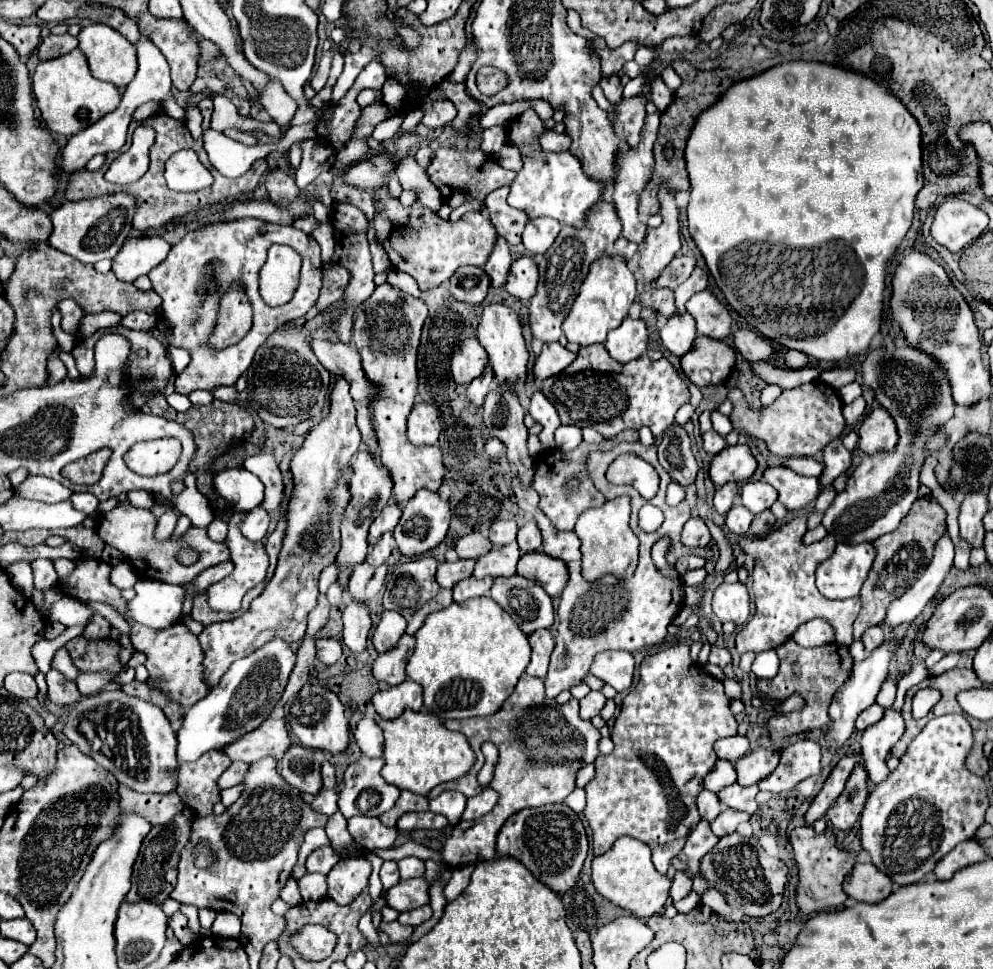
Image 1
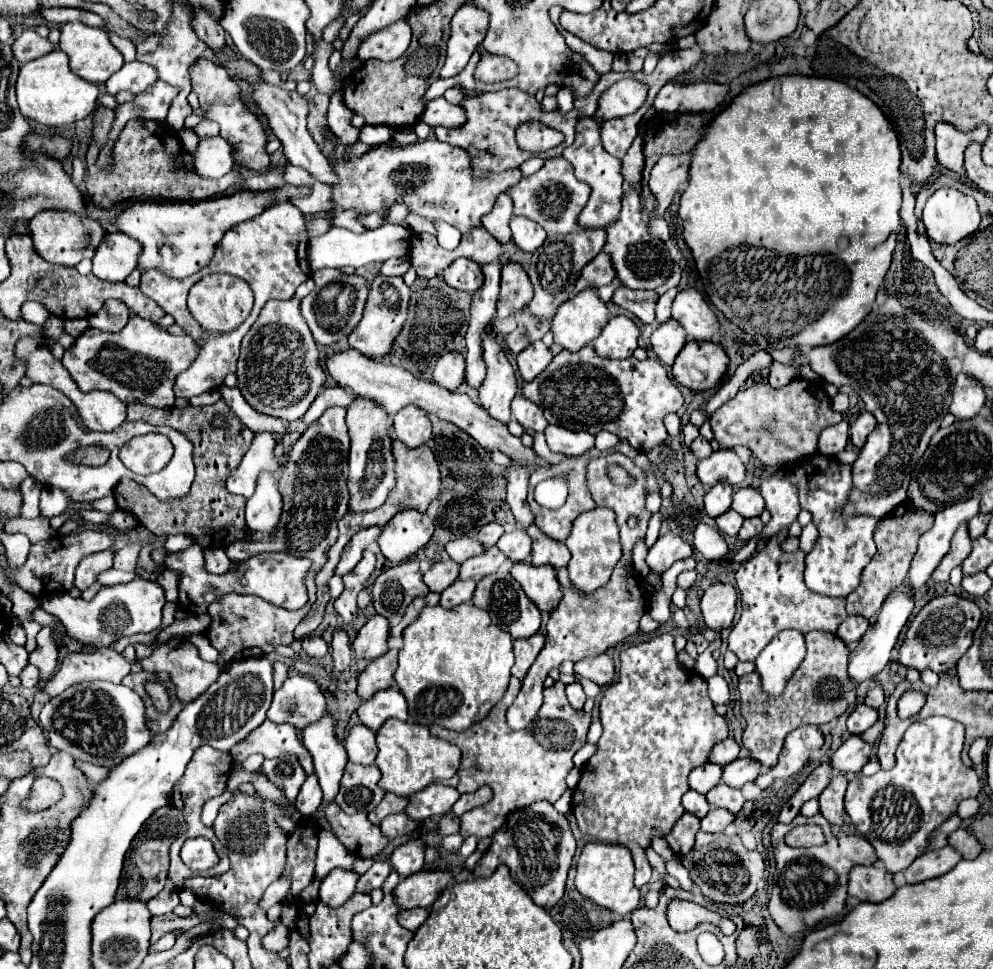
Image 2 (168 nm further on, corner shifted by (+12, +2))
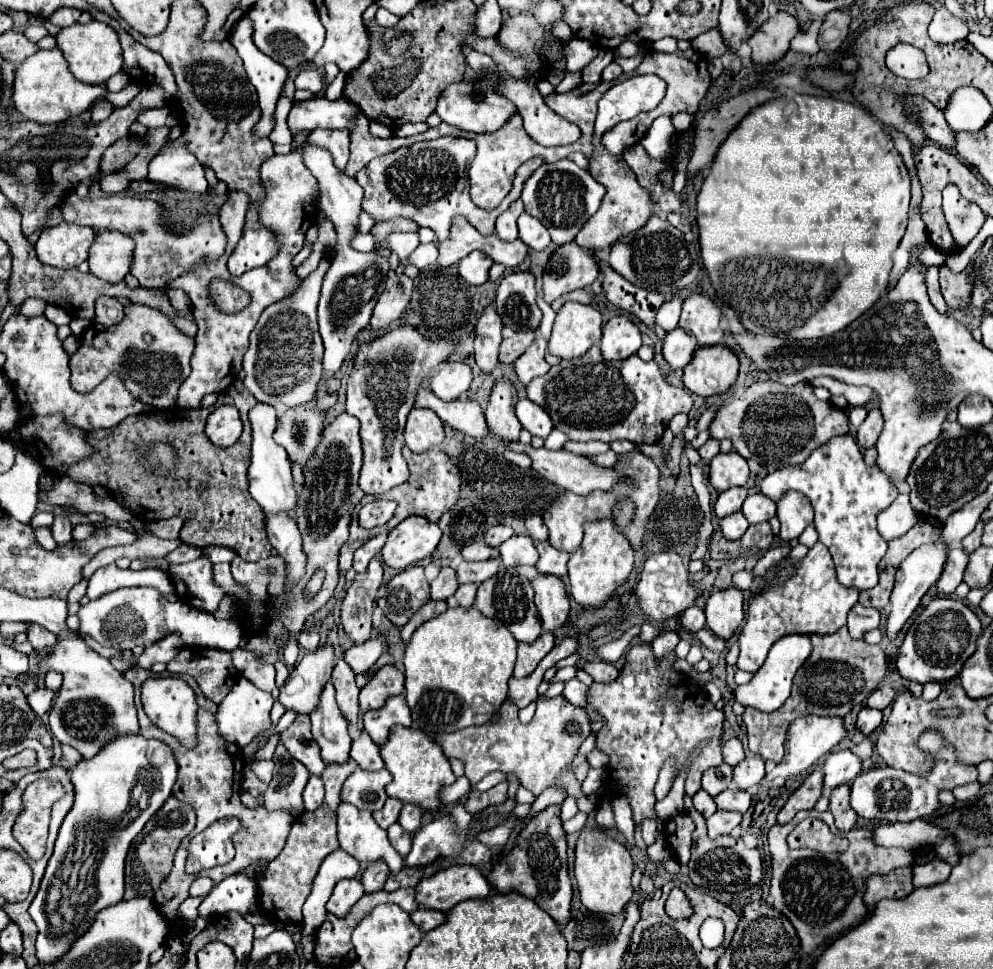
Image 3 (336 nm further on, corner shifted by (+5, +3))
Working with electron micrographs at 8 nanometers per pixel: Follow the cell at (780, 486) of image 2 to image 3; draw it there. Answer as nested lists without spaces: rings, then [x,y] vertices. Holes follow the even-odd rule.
[[[785,492],[777,502],[777,518],[781,522],[779,538],[783,542],[797,538],[813,520],[811,502],[801,492]]]

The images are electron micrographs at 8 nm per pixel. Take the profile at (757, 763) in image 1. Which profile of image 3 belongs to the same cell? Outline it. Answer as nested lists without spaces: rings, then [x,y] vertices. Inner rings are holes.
[[[747,756],[733,768],[733,782],[737,788],[747,790],[759,784],[765,776],[765,762],[759,756]]]

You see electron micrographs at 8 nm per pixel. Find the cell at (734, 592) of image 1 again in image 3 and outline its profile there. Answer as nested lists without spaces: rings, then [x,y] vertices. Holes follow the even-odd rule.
[[[739,588],[715,590],[705,604],[707,626],[723,640],[729,640],[743,622],[743,592]]]

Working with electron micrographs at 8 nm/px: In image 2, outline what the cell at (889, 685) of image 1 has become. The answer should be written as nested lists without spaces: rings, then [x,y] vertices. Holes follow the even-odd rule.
[[[880,685],[872,687],[872,689],[868,691],[868,695],[866,695],[864,703],[866,703],[868,707],[874,707],[874,709],[878,709],[878,707],[884,703],[884,689],[882,689]]]

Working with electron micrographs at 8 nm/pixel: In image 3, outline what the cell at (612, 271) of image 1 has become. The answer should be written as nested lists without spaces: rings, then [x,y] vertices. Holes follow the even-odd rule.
[[[565,302],[553,324],[549,352],[565,360],[579,358],[601,340],[601,328],[603,318],[595,306]]]

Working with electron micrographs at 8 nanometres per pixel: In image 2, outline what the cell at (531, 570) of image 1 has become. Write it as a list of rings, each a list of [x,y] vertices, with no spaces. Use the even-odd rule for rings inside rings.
[[[514,563],[512,577],[522,585],[528,599],[540,611],[554,611],[562,599],[562,587],[556,579],[556,571],[546,567],[534,567],[530,563]]]

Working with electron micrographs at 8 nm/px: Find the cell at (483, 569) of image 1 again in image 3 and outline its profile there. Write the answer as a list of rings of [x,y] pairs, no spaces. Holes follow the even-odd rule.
[[[495,558],[495,560],[483,560],[483,562],[461,562],[459,568],[457,568],[459,582],[461,584],[483,582],[483,580],[491,578],[497,572],[499,564],[501,564],[499,558]]]

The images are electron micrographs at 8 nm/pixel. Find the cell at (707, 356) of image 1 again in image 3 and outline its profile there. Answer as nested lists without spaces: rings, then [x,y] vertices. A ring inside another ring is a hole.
[[[725,344],[699,346],[683,370],[683,384],[699,396],[723,394],[737,380],[739,360]]]

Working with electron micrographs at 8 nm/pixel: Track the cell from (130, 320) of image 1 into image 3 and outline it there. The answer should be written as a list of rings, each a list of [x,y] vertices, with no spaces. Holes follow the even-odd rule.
[[[101,296],[97,300],[97,308],[95,308],[95,322],[103,324],[103,326],[115,326],[119,324],[119,320],[123,320],[123,304],[117,298],[109,298],[109,296]]]

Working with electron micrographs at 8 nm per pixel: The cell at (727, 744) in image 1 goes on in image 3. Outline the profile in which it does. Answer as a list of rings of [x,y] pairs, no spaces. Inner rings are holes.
[[[731,738],[723,744],[723,762],[727,762],[729,766],[737,766],[743,758],[745,758],[745,752],[737,738]]]

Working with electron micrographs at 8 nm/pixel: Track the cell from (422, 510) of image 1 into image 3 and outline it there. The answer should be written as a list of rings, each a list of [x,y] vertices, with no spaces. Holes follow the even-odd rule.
[[[409,516],[389,532],[383,546],[383,562],[395,570],[405,570],[407,566],[431,556],[439,540],[441,530],[437,524],[421,516]]]

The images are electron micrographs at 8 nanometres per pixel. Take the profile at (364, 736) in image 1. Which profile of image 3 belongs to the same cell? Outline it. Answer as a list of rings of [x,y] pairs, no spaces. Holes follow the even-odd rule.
[[[361,732],[361,736],[357,736],[353,740],[351,746],[351,758],[359,764],[359,768],[363,770],[381,770],[383,768],[383,758],[381,758],[381,746],[375,744],[371,740],[371,736],[367,736],[367,732]]]

